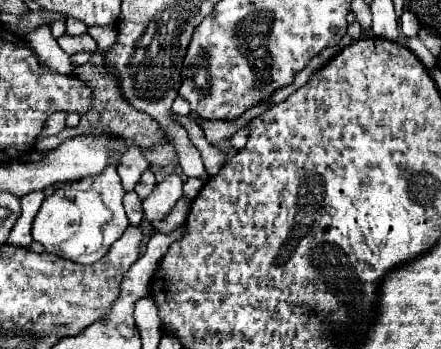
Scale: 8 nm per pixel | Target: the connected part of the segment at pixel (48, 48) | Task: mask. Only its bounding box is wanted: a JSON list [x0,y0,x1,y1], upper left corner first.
[25,25,73,74]

